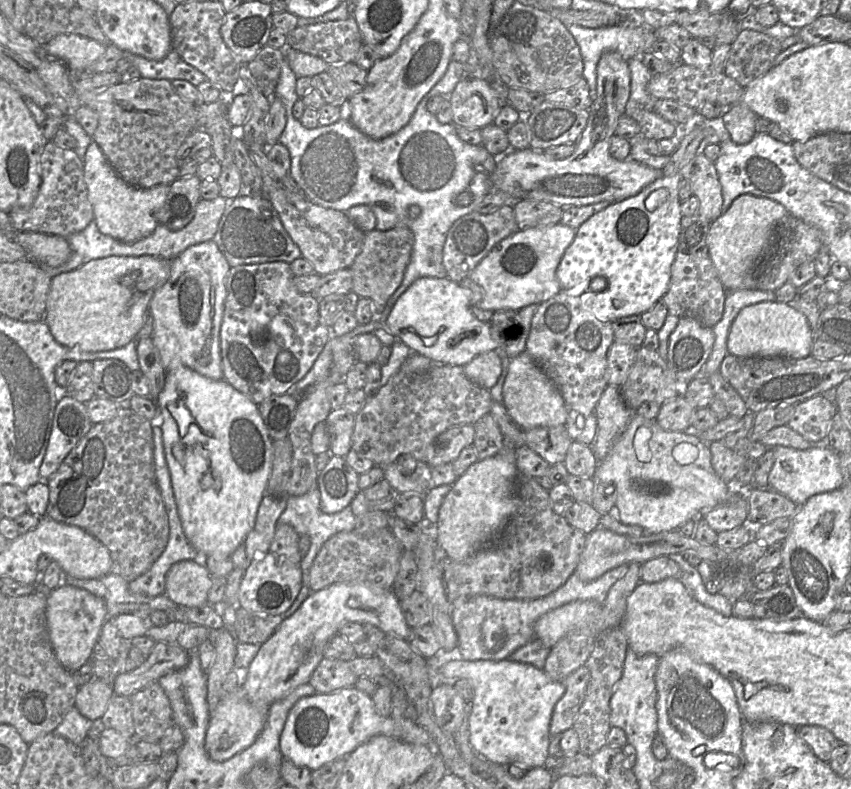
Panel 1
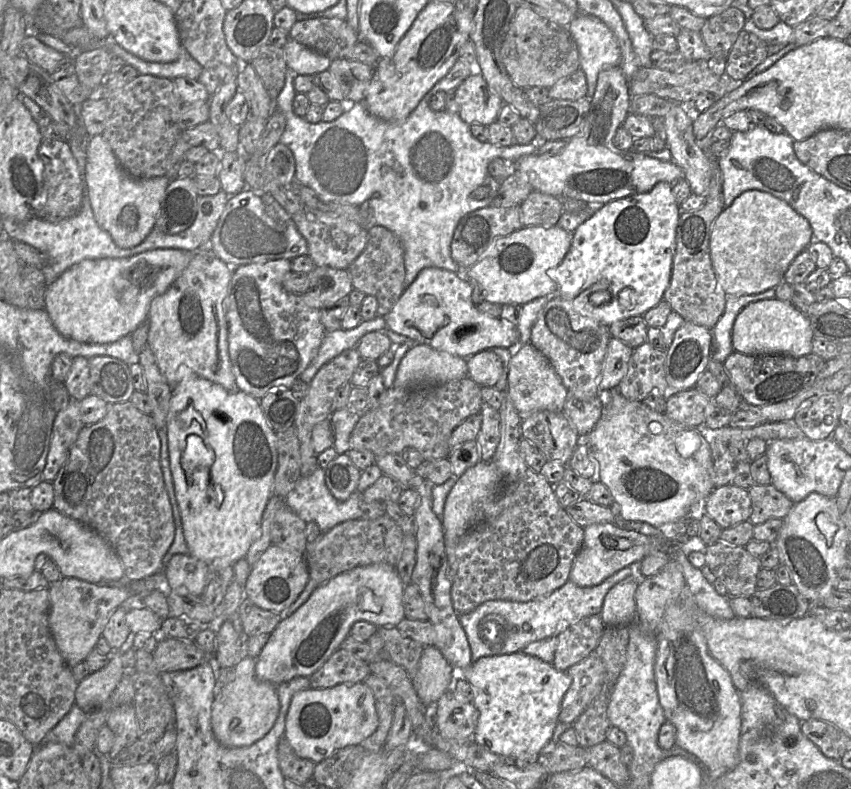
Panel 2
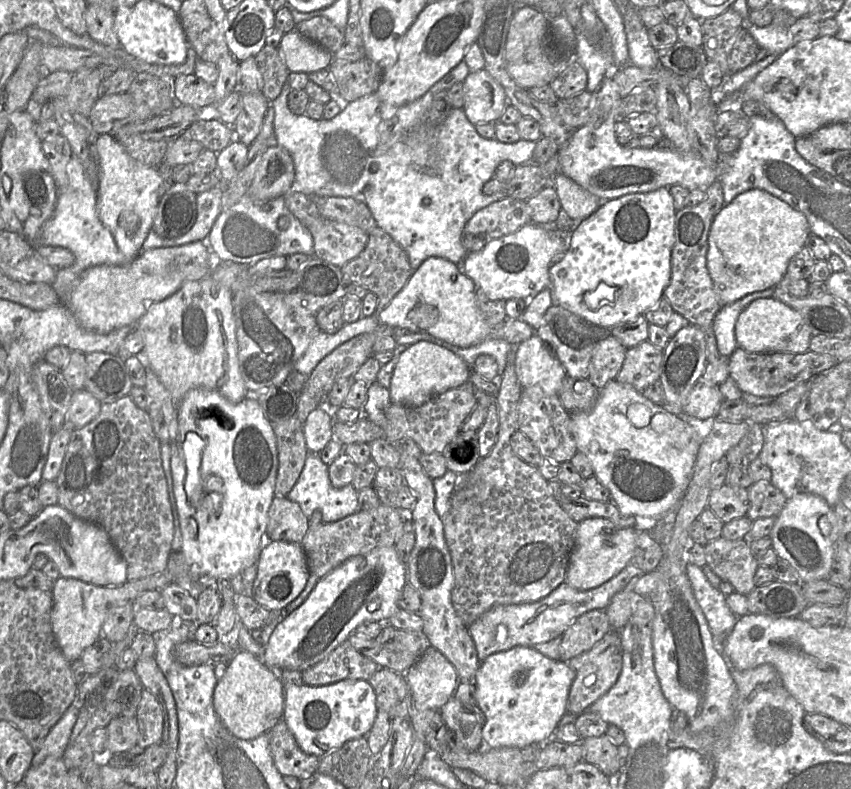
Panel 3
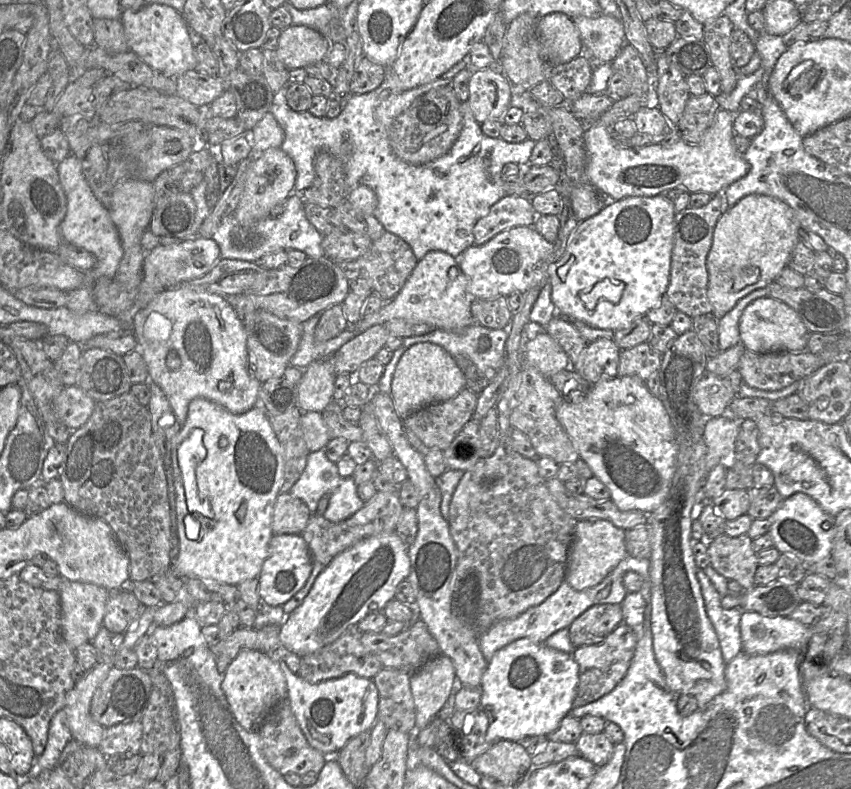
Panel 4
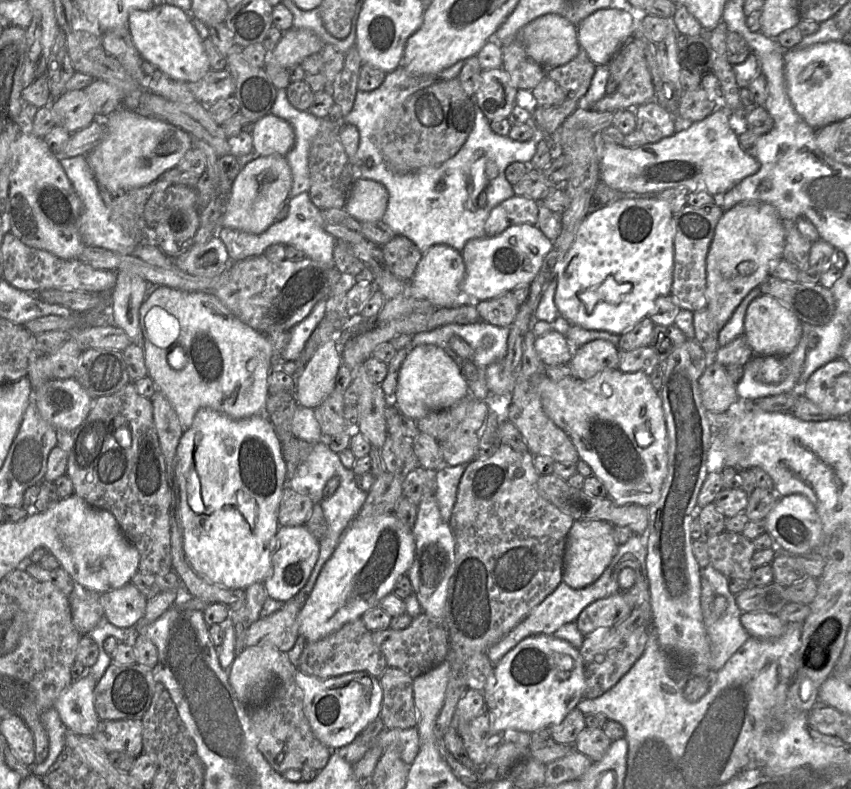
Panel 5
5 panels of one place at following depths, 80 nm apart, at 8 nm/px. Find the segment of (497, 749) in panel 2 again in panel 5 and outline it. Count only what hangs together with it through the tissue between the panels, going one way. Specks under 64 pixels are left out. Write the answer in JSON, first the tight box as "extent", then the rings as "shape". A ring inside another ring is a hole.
{"extent":[482,634,585,733],"shape":[[[538,634],[523,639],[502,657],[494,666],[491,685],[482,693],[496,731],[533,733],[560,724],[583,699],[585,687],[579,650],[553,635]]]}

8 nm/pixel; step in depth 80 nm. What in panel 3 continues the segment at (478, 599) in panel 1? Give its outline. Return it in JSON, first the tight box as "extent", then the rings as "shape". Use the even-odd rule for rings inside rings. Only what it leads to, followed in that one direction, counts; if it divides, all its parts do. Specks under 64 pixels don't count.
{"extent":[467,562,646,662],"shape":[[[631,562],[617,575],[596,588],[578,590],[564,581],[539,601],[491,608],[467,627],[475,643],[479,660],[482,662],[494,653],[516,646],[533,647],[562,636],[581,615],[591,610],[605,610],[616,593],[625,589],[633,590],[633,585],[643,574],[646,573]]]}

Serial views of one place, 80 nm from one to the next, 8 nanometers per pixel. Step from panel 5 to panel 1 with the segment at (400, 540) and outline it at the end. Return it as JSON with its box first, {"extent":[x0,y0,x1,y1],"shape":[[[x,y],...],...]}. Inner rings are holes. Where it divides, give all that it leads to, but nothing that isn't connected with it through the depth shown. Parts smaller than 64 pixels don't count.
{"extent":[241,583,410,709],"shape":[[[335,583],[311,592],[298,610],[283,620],[274,634],[261,645],[247,668],[246,678],[241,686],[246,698],[261,708],[269,709],[275,701],[284,698],[299,685],[308,683],[324,658],[326,644],[347,622],[371,624],[405,640],[410,635],[410,627],[393,589],[372,583]]]}

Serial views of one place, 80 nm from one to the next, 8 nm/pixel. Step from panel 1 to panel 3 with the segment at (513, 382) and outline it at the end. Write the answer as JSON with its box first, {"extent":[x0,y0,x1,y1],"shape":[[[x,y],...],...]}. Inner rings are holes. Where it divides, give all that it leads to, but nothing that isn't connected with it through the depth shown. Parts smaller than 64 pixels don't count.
{"extent":[515,334,566,396],"shape":[[[536,334],[515,346],[515,371],[522,388],[539,386],[546,396],[558,395],[566,376],[560,360]]]}

